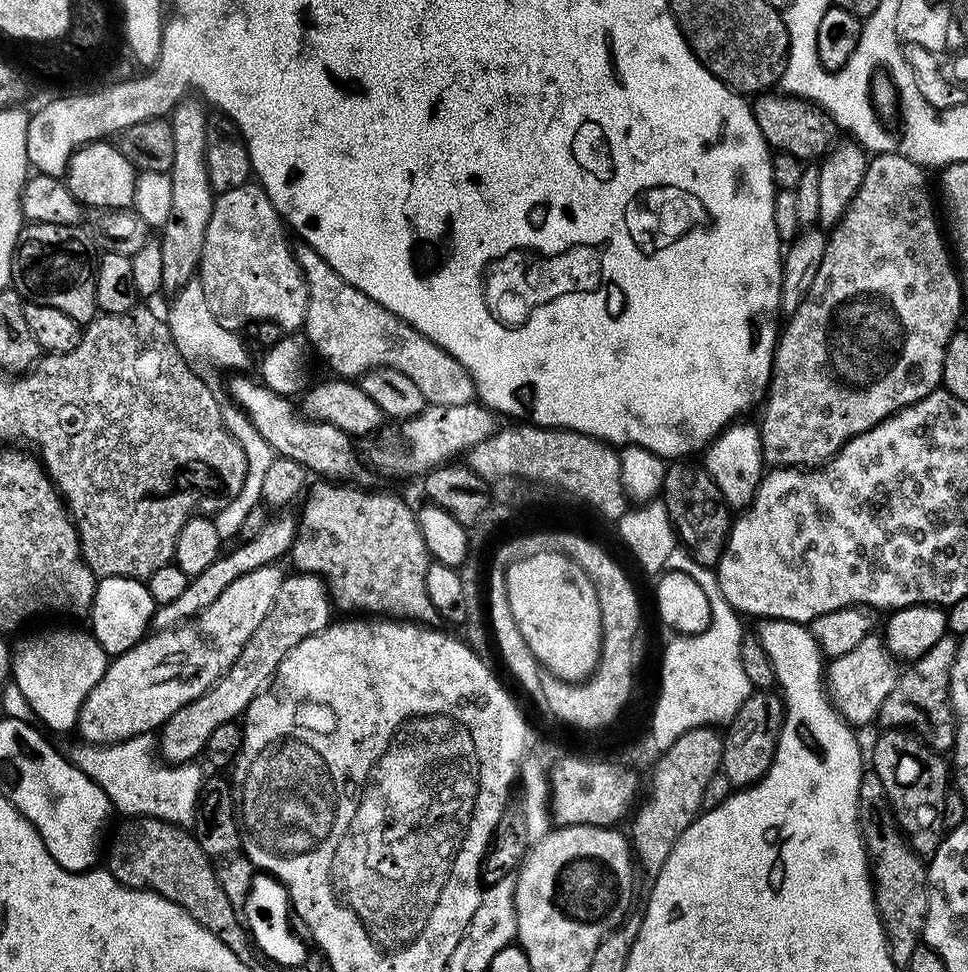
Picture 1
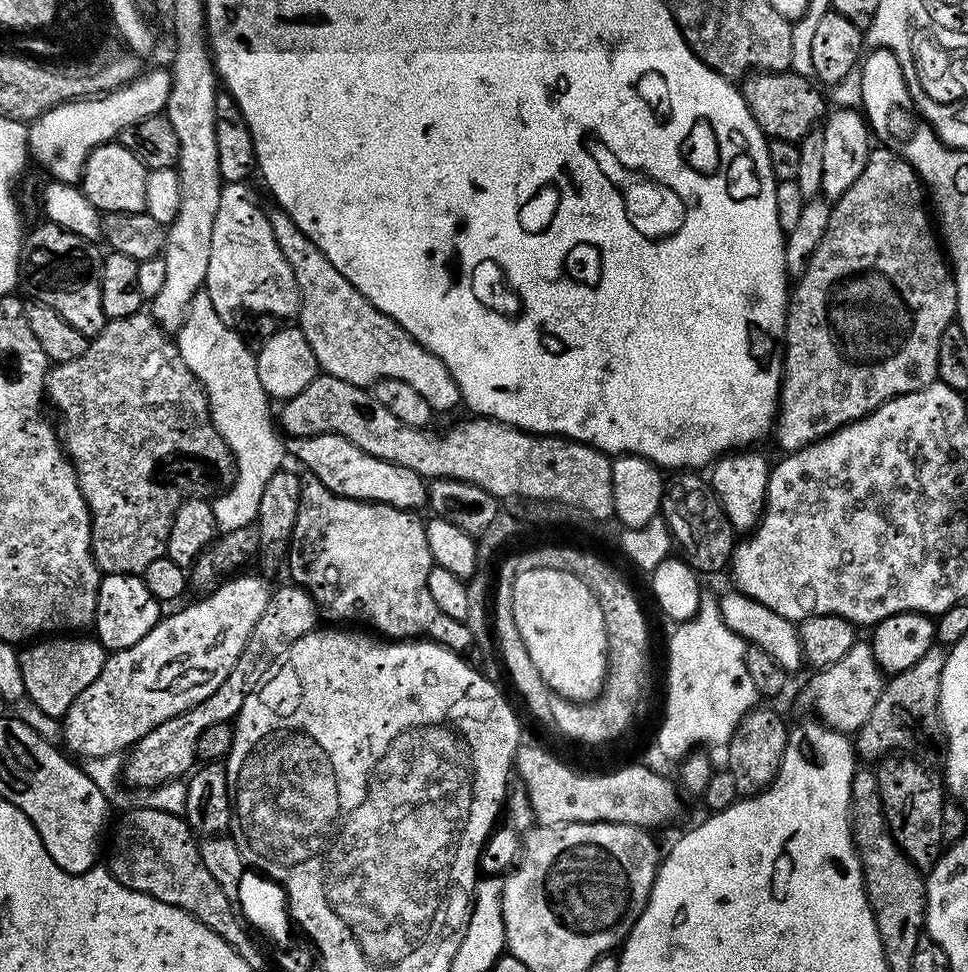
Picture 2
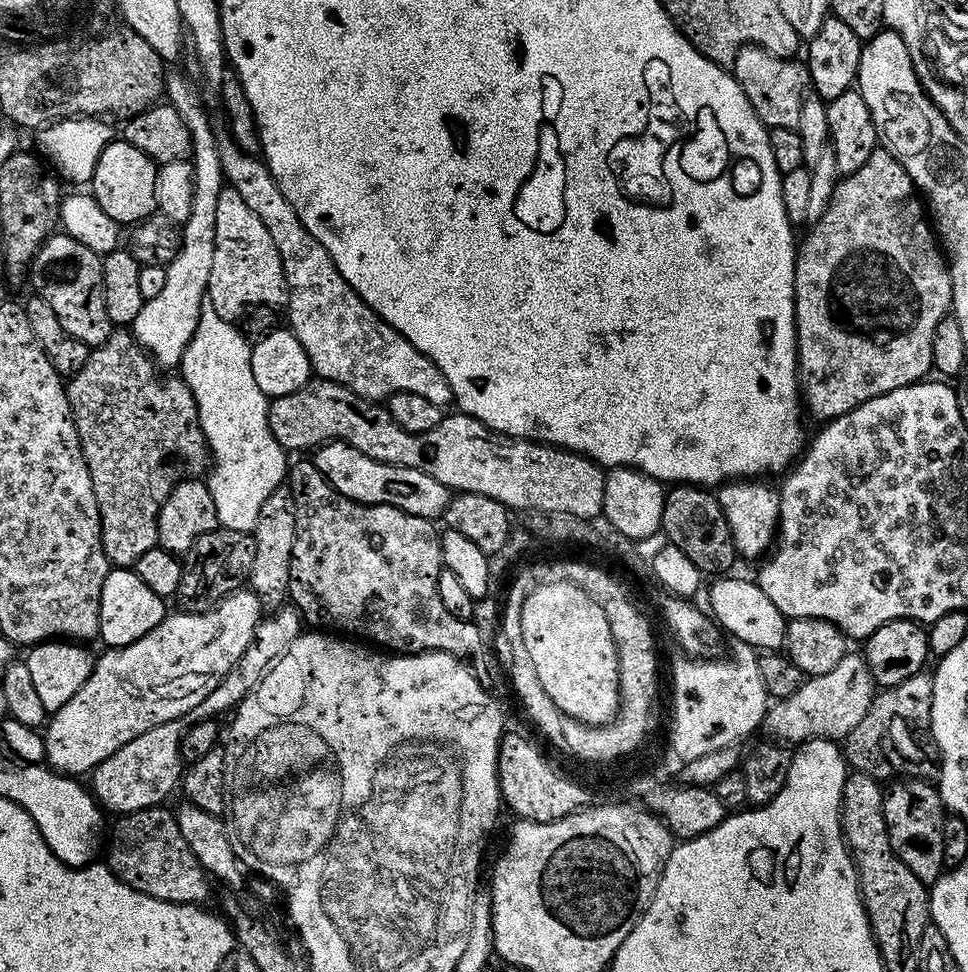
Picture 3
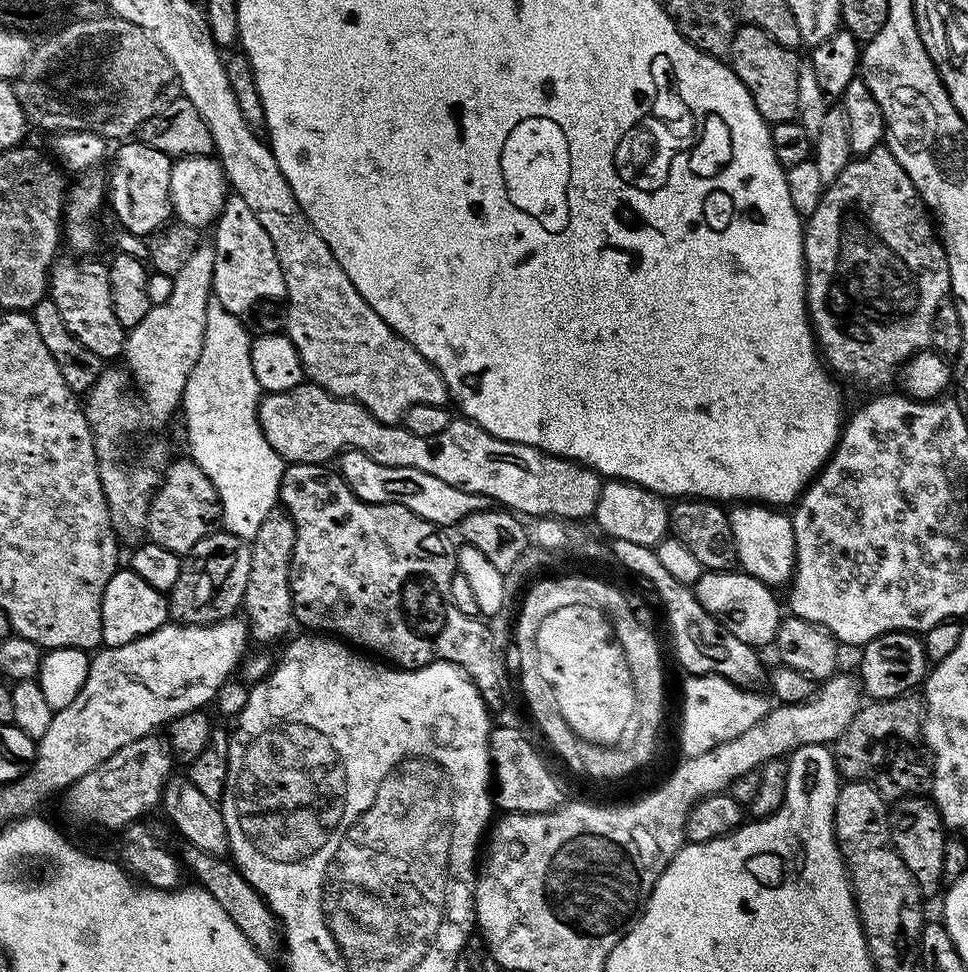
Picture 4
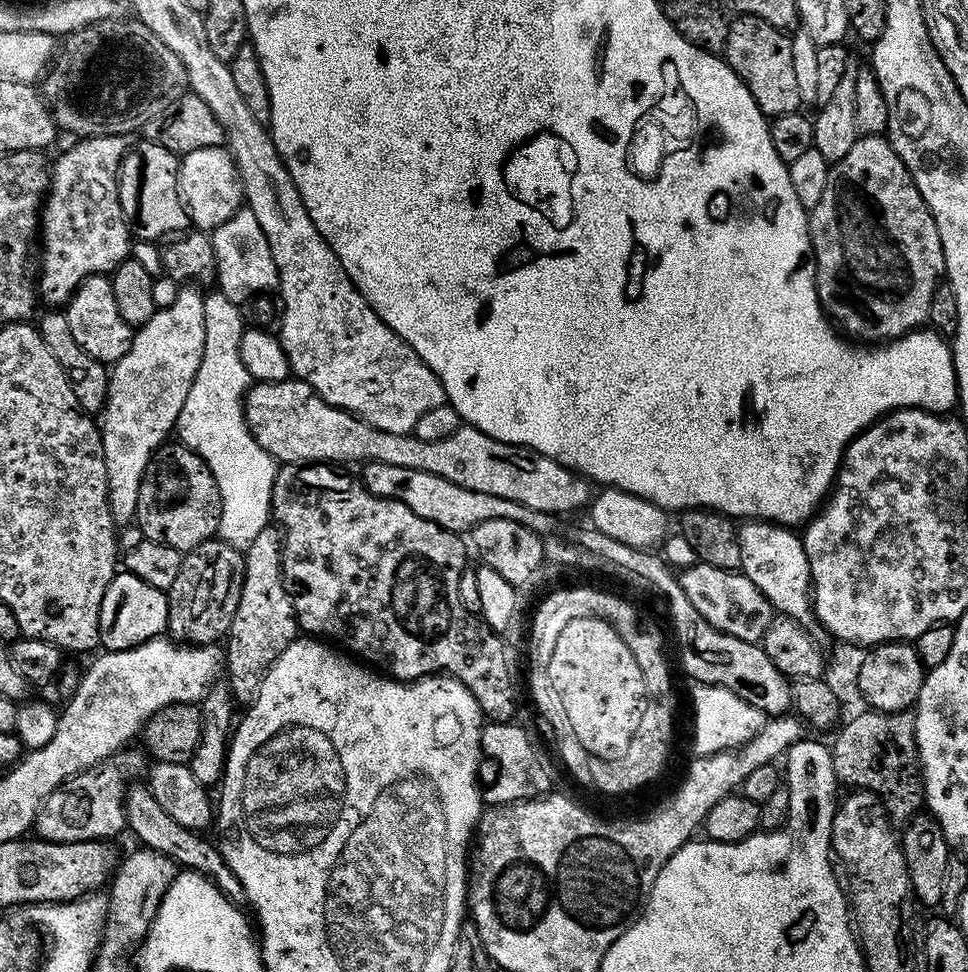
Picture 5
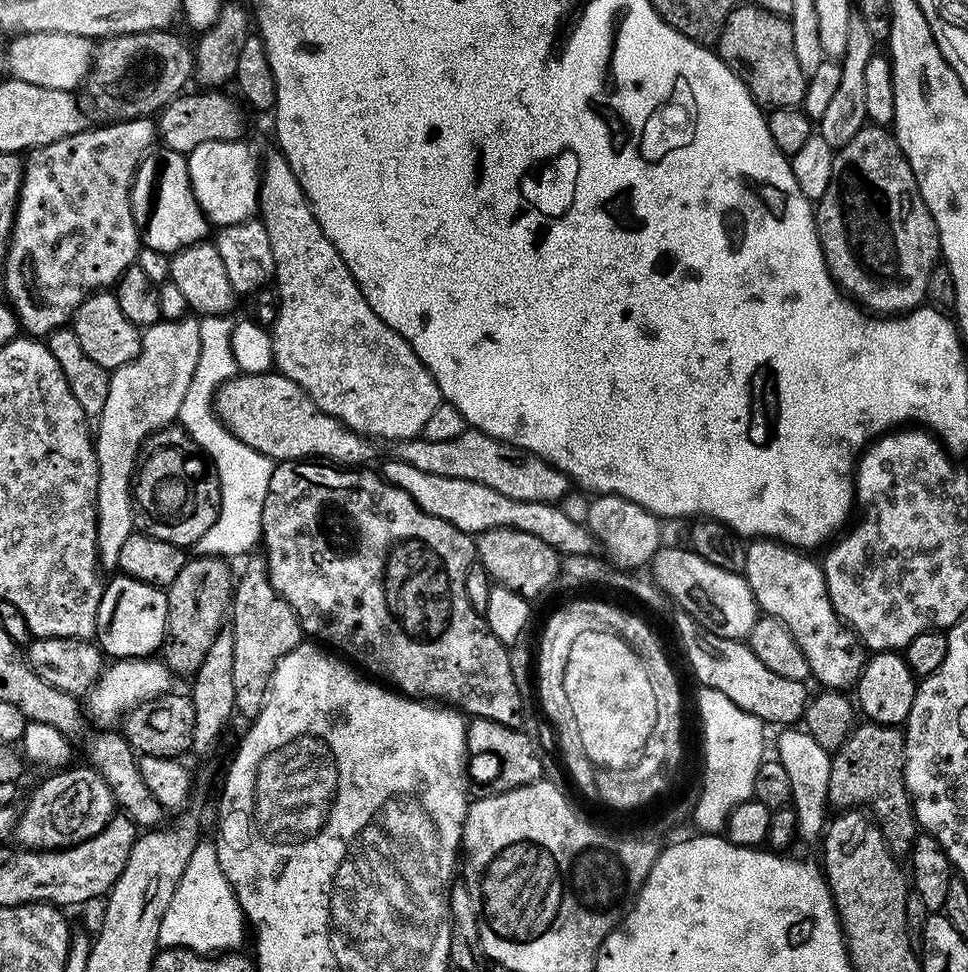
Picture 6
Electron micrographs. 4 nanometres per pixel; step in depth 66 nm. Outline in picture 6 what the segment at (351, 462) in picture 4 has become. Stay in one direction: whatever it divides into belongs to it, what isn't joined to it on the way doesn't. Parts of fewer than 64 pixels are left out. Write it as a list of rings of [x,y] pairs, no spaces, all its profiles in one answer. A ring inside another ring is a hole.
[[[389,458],[382,467],[382,475],[398,490],[406,490],[414,502],[426,514],[434,514],[434,518],[442,518],[442,522],[450,522],[450,526],[458,526],[458,530],[469,534],[479,534],[495,528],[513,528],[526,530],[526,534],[534,534],[534,538],[542,538],[546,546],[550,546],[561,557],[572,555],[590,555],[597,547],[595,536],[588,529],[587,523],[575,520],[563,512],[560,504],[546,502],[522,502],[518,498],[506,498],[506,494],[498,494],[498,490],[490,490],[490,486],[482,486],[482,482],[470,482],[466,478],[442,478],[442,474],[426,474],[426,470],[418,470],[410,466],[410,462],[402,462]]]

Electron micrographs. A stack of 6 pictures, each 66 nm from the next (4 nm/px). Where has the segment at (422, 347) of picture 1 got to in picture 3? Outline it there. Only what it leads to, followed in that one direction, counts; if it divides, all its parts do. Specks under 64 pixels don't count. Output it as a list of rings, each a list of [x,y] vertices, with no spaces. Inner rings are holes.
[[[228,134],[221,135],[217,139],[216,145],[225,181],[234,190],[238,190],[238,194],[242,194],[242,202],[246,202],[246,206],[250,206],[250,210],[254,210],[254,214],[258,214],[258,218],[262,218],[262,226],[266,226],[270,238],[274,238],[274,246],[278,250],[278,258],[282,258],[282,270],[288,283],[286,324],[296,335],[298,342],[302,342],[302,350],[306,350],[306,354],[310,358],[313,373],[319,379],[338,382],[367,400],[384,402],[389,396],[399,392],[409,392],[410,394],[422,394],[422,398],[427,398],[428,401],[441,406],[451,405],[453,399],[450,382],[446,382],[442,370],[438,370],[435,362],[426,358],[426,354],[417,350],[405,336],[398,334],[398,330],[391,328],[353,290],[350,282],[346,282],[346,278],[342,278],[342,274],[338,274],[338,266],[334,266],[330,254],[326,254],[326,246],[322,246],[322,242],[318,242],[318,238],[314,238],[314,234],[310,234],[310,230],[306,230],[306,226],[302,226],[302,218],[298,218],[294,206],[290,206],[290,202],[286,202],[286,194],[282,194],[278,182],[270,174],[268,165],[264,163],[263,159],[251,152],[243,152]]]

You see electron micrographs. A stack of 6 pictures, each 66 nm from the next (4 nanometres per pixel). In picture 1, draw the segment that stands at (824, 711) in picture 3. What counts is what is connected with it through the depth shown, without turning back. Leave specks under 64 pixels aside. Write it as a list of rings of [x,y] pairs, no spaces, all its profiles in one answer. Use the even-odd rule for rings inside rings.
[[[873,634],[862,638],[854,650],[847,654],[831,657],[826,664],[826,695],[843,716],[844,721],[853,726],[868,724],[875,721],[882,710],[882,702],[894,690],[898,664],[888,653],[888,647],[879,635]],[[897,667],[897,668],[896,668]]]

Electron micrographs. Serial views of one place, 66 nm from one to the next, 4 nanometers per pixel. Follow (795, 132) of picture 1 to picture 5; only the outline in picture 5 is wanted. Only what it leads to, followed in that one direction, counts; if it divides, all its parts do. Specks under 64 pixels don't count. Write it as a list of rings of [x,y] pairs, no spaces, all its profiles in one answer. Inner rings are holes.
[[[740,16],[730,26],[722,56],[746,90],[750,90],[765,117],[790,114],[801,107],[798,81],[794,75],[792,36],[785,29],[770,26],[770,22],[757,16]]]

